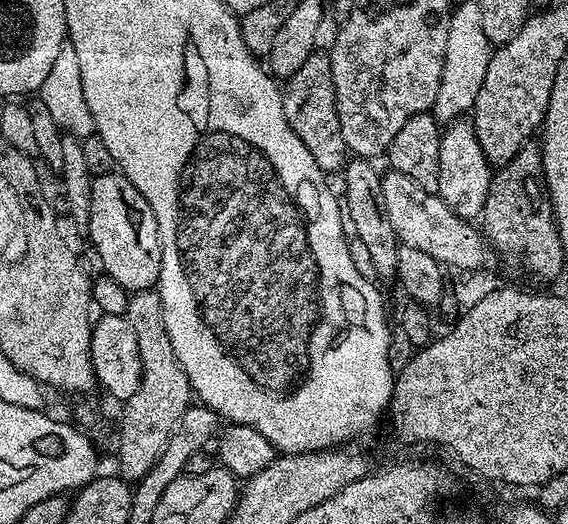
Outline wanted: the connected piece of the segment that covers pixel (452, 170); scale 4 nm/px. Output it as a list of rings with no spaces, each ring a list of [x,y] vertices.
[[[466,117],[448,122],[441,130],[441,176],[439,198],[458,218],[475,220],[485,208],[485,196],[489,196],[489,184],[493,167],[477,144],[474,121]]]

